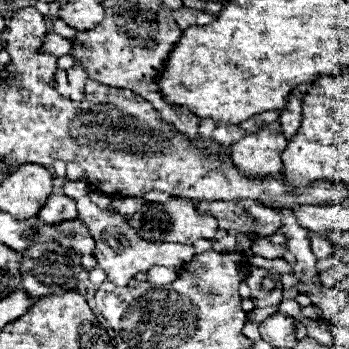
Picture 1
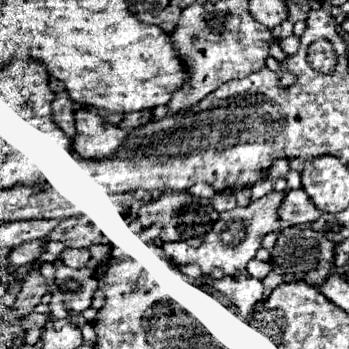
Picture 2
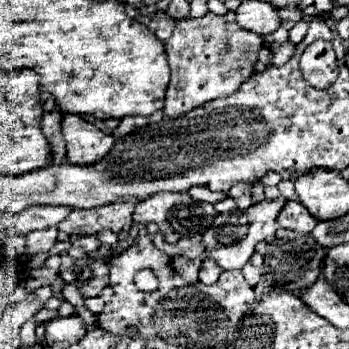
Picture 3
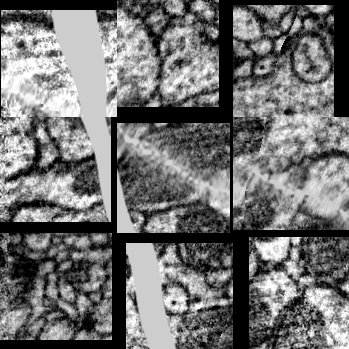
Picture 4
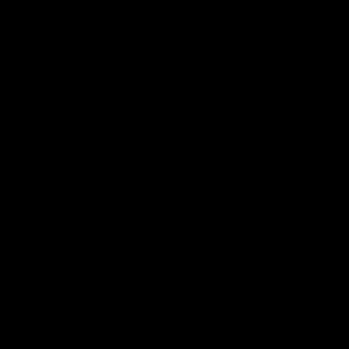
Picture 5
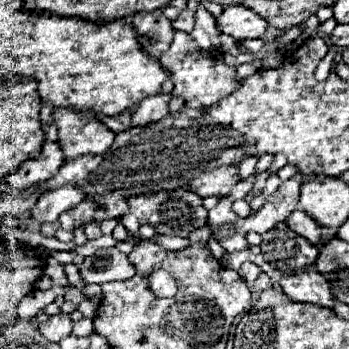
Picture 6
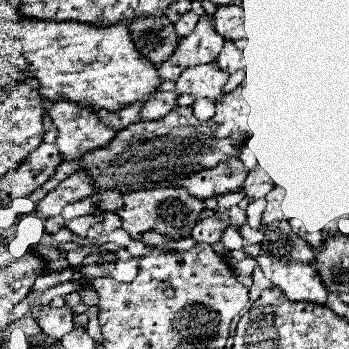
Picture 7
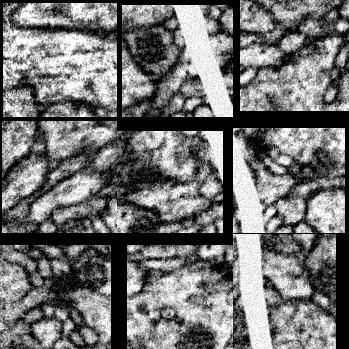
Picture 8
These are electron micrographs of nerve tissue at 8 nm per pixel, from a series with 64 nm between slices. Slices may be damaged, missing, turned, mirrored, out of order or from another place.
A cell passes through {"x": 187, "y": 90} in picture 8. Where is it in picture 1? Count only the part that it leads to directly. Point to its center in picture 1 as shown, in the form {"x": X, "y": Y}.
{"x": 125, "y": 51}

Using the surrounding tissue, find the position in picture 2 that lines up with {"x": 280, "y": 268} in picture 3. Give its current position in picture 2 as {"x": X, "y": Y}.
{"x": 287, "y": 261}

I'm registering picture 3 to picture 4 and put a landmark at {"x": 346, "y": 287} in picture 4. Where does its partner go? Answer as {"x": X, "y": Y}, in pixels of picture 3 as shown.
{"x": 303, "y": 293}

